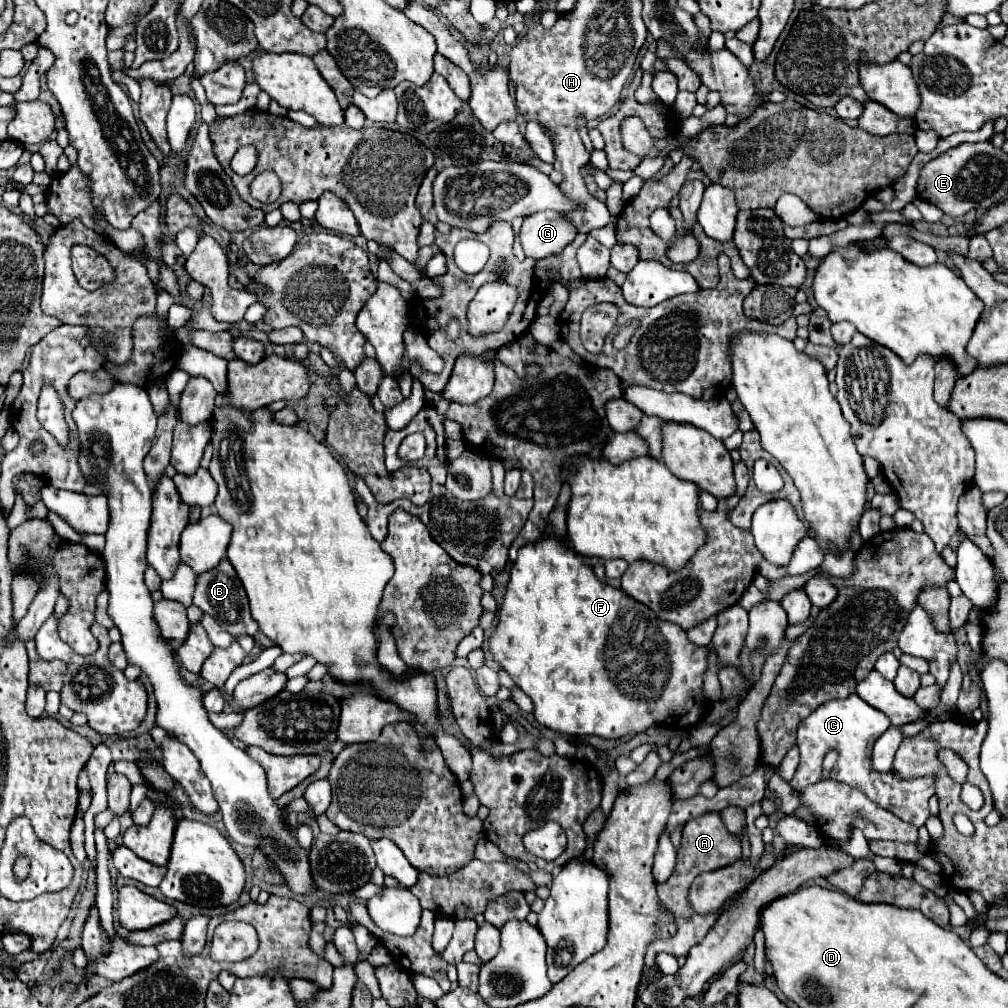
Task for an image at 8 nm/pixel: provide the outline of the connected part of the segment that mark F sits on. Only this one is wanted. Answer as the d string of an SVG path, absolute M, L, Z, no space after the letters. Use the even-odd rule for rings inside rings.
M548 535L536 543L528 543L518 551L518 559L510 569L510 581L508 589L502 601L502 607L498 611L498 625L488 637L490 641L490 653L492 659L514 679L514 683L532 699L534 705L534 717L540 725L562 733L562 735L572 735L572 737L584 737L584 735L598 735L602 739L622 739L626 735L638 735L644 733L652 725L668 725L668 727L680 727L680 729L692 729L698 725L706 709L710 707L708 699L702 693L702 683L704 683L704 673L708 669L708 653L714 651L718 657L718 669L724 665L732 665L738 669L738 651L742 651L742 639L746 639L746 627L748 627L748 611L742 605L734 605L730 609L725 609L717 615L717 629L713 635L712 641L708 647L696 647L688 641L686 633L680 627L674 627L674 623L660 621L654 611L650 611L646 605L636 603L632 597L628 597L624 591L614 589L604 585L602 581L596 579L594 571L590 565L586 565L584 557L574 553L564 541L558 541L556 537ZM646 677L646 683L640 679Z

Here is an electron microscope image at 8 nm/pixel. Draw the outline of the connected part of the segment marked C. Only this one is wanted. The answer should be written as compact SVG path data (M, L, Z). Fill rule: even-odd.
M850 695L848 699L832 699L820 705L814 715L806 717L798 727L798 749L800 749L800 765L796 769L790 785L794 789L802 789L810 783L822 781L822 761L824 755L832 749L838 751L838 759L828 779L846 783L850 787L858 787L864 791L874 803L892 811L898 819L922 827L928 819L928 801L935 794L935 781L931 777L916 778L912 781L896 779L892 773L880 773L872 767L872 747L876 739L888 731L890 719L882 715L878 709L868 707L858 695Z

